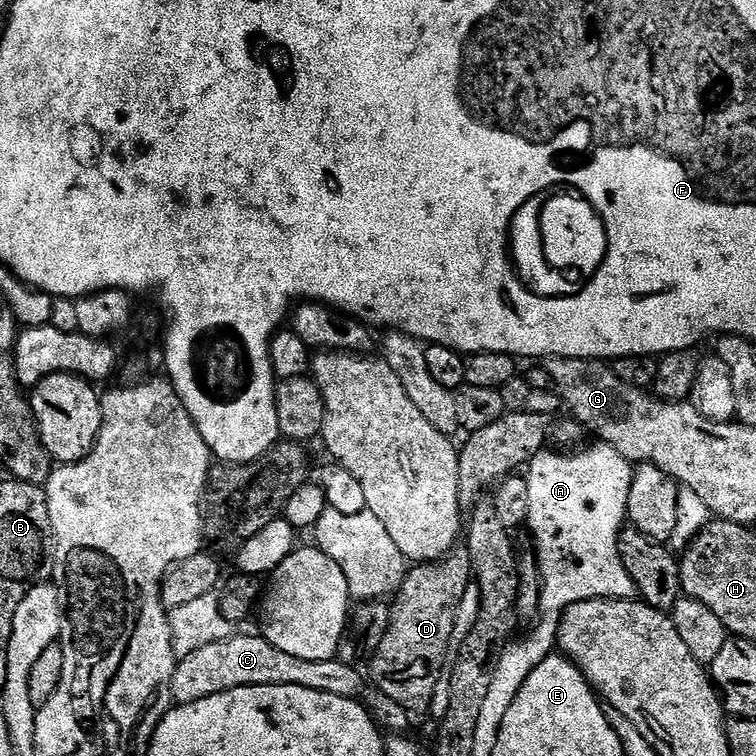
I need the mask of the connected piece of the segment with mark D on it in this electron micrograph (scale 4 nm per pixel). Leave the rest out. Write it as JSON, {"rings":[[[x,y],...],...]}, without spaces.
{"rings":[[[454,550],[439,560],[415,565],[413,569],[413,572],[411,569],[405,573],[404,580],[393,597],[386,637],[382,638],[379,650],[374,652],[369,660],[371,660],[370,674],[381,695],[390,697],[409,713],[416,714],[416,712],[427,713],[431,709],[433,695],[442,682],[446,670],[451,649],[450,642],[457,627],[457,614],[460,612],[465,594],[471,589],[474,573],[472,557],[464,550]]]}

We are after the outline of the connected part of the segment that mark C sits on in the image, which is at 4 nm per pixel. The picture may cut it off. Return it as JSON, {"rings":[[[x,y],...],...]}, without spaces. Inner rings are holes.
{"rings":[[[263,635],[240,636],[211,643],[184,656],[176,665],[172,679],[172,697],[177,703],[189,704],[200,701],[210,694],[241,688],[246,685],[294,685],[306,686],[306,690],[322,690],[326,694],[359,697],[364,688],[359,667],[343,664],[339,658],[322,662],[306,662],[306,658],[295,658],[283,653]]]}

